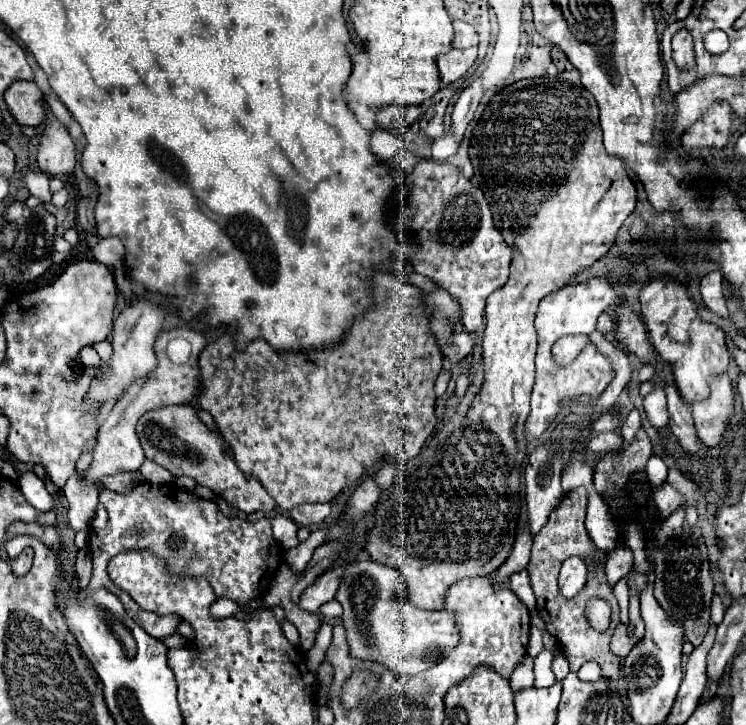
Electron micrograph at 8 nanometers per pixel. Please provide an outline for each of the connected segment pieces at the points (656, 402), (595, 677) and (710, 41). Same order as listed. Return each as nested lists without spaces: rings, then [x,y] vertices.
[[[659,378],[655,390],[653,390],[651,394],[647,394],[647,396],[645,396],[645,402],[643,402],[643,404],[645,404],[647,418],[649,418],[651,426],[657,428],[657,430],[663,430],[663,428],[667,426],[667,420],[669,420],[669,416],[667,416],[667,404],[665,404],[667,400],[665,400],[663,384],[665,384],[665,380]]]
[[[586,662],[577,672],[578,678],[585,682],[595,682],[601,680],[602,674],[600,666],[596,662]]]
[[[709,32],[705,36],[705,48],[711,54],[722,54],[727,50],[727,34],[725,32]]]

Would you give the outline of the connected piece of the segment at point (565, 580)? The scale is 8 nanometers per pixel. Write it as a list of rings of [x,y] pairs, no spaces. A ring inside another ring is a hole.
[[[571,556],[561,564],[561,574],[559,574],[559,590],[565,598],[577,596],[585,584],[587,584],[587,574],[589,568],[585,568],[585,560],[579,556]]]

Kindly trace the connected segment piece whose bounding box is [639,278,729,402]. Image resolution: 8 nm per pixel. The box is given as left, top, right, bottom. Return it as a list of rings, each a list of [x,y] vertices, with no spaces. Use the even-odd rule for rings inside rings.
[[[651,280],[647,288],[641,290],[641,312],[645,326],[653,338],[653,348],[665,362],[673,364],[675,384],[685,398],[685,402],[703,400],[709,394],[707,382],[713,374],[725,372],[729,366],[729,352],[725,348],[725,332],[717,330],[715,324],[703,322],[697,316],[697,308],[685,288],[671,280]]]

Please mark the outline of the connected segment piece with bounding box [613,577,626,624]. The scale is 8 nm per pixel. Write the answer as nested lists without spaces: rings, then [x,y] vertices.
[[[623,577],[613,587],[614,594],[617,598],[620,607],[620,619],[625,624],[625,591],[626,591],[626,578]]]

